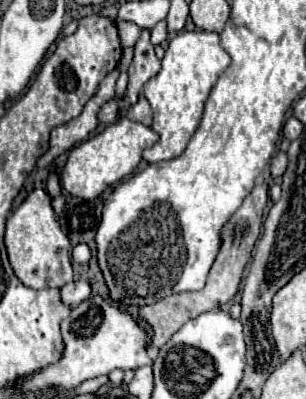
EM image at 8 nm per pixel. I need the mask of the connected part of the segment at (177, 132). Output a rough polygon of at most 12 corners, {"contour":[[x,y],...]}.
{"contour":[[179,32],[143,88],[161,136],[157,164],[183,154],[229,64],[215,32]]}

